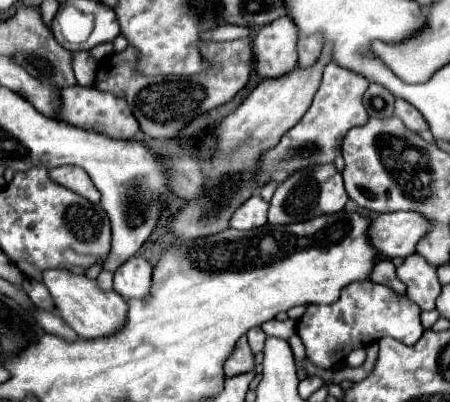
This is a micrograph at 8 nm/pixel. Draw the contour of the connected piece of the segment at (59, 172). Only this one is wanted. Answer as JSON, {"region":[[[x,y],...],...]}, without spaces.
{"region":[[[55,167],[49,171],[49,177],[61,185],[67,185],[67,189],[73,189],[75,193],[87,197],[91,203],[99,203],[99,191],[95,189],[93,181],[87,177],[87,173],[79,167]]]}

